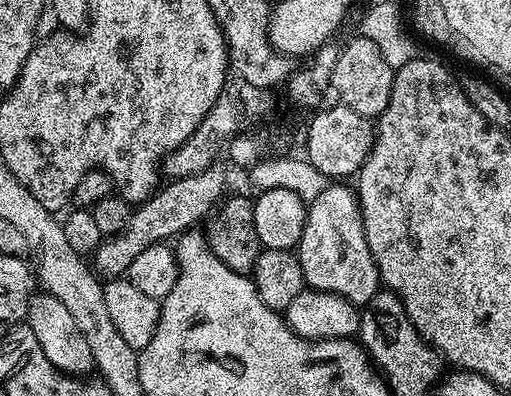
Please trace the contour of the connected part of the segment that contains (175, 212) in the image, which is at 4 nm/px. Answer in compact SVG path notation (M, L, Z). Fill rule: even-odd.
M217 163L198 175L169 180L161 184L148 200L139 202L131 210L123 231L101 240L94 254L95 272L104 279L123 278L128 272L130 263L134 262L134 259L146 248L171 242L197 226L194 224L198 221L203 222L213 212L217 202L225 196L224 184L227 183L228 177L224 174L222 165Z

